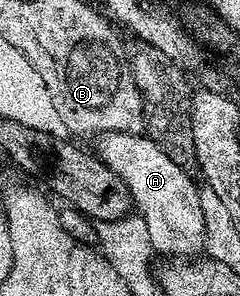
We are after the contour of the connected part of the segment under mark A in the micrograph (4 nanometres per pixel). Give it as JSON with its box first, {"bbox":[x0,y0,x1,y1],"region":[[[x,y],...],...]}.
{"bbox":[96,131,206,257],"region":[[[113,131],[97,136],[96,155],[101,161],[112,169],[128,187],[133,199],[133,206],[145,224],[148,225],[149,236],[155,252],[162,257],[194,257],[205,248],[206,234],[204,233],[204,216],[200,210],[199,184],[190,180],[191,172],[185,167],[176,165],[160,145],[156,145],[145,134],[132,131]]]}

